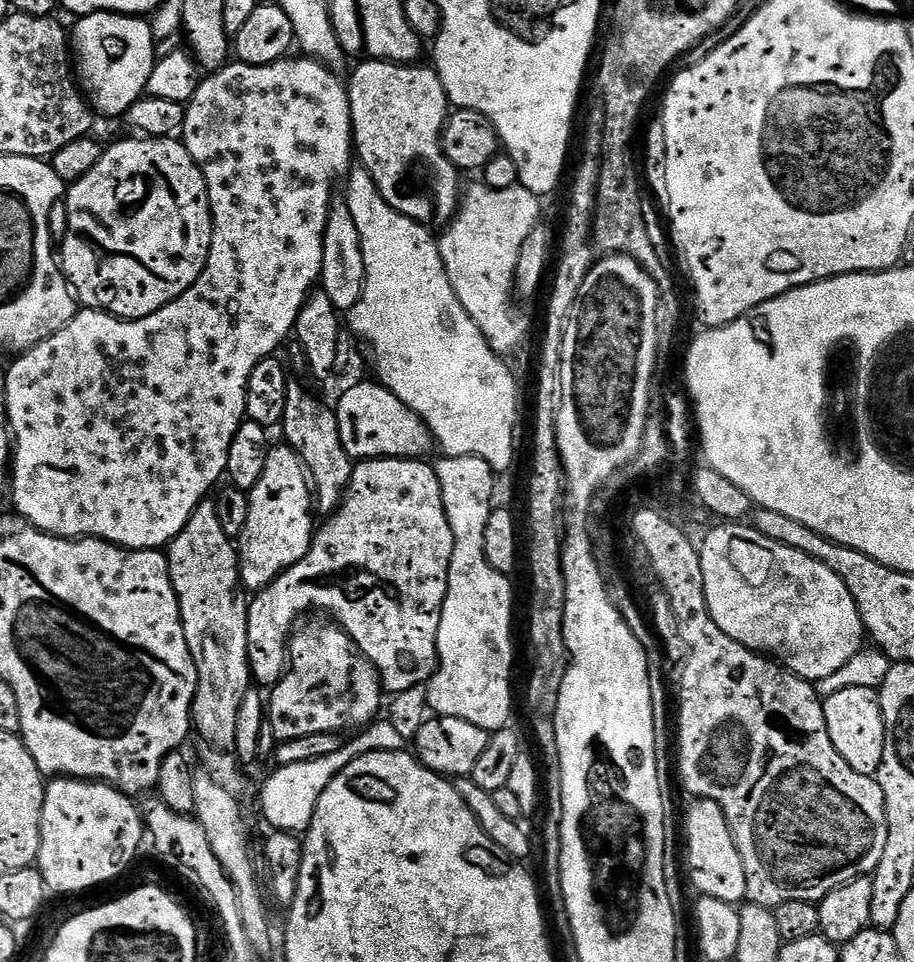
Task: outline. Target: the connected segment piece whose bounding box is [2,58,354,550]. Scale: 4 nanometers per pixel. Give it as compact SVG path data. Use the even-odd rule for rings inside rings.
M285 58L266 66L229 62L217 72L201 79L198 90L185 107L182 143L206 178L212 211L210 254L202 274L192 283L190 290L183 292L162 310L141 320L119 320L109 312L97 312L94 308L77 311L76 317L62 330L58 330L58 334L46 338L46 342L38 346L21 351L15 357L17 360L9 366L8 373L3 373L2 379L6 382L3 403L8 411L12 443L10 493L12 504L16 507L13 509L34 527L52 536L105 540L129 550L160 550L171 544L172 539L184 529L196 507L221 483L220 475L222 478L227 473L231 440L246 420L246 390L250 374L258 362L262 362L265 356L273 355L277 351L275 348L287 336L289 339L293 335L298 314L308 301L309 292L317 287L322 270L326 218L334 199L332 191L339 180L341 183L347 177L354 164L352 115L345 81L340 81L336 77L339 75L319 60L292 59Z

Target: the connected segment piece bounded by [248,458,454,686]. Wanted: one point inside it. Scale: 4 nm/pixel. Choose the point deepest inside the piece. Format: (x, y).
(391, 528)

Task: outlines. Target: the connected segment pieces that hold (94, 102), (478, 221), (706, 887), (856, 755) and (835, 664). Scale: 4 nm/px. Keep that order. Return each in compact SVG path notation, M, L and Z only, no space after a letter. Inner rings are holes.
M95 12L89 16L79 17L77 26L70 32L70 44L74 49L74 68L78 73L78 84L82 89L83 95L86 97L93 113L97 117L100 116L120 116L127 117L129 110L135 103L139 102L141 97L148 91L148 83L150 82L150 74L156 65L156 41L152 39L152 25L147 19L138 16L122 16L119 12Z
M482 182L477 183L477 188L469 196L467 193L466 198L461 199L452 223L439 233L438 243L446 278L450 278L450 286L464 308L471 309L472 304L496 304L513 295L518 254L522 254L522 242L530 238L530 230L541 223L540 204L541 197L525 188L517 186L510 190L494 190Z
M699 798L693 799L691 801L692 805L687 805L686 808L686 815L683 817L682 820L682 832L683 835L686 837L686 860L692 863L692 880L690 876L690 884L697 888L697 893L700 896L709 896L710 898L718 898L718 902L726 902L727 904L735 904L739 905L741 903L740 899L743 901L745 897L747 897L748 891L746 890L746 870L742 866L742 858L738 854L738 846L734 846L734 838L732 837L732 831L730 830L730 826L726 822L726 818L722 814L722 810L718 805L714 803L712 800L702 800Z
M854 686L850 690L838 690L838 694L827 697L823 701L826 730L830 742L834 742L834 750L850 762L858 774L875 777L884 765L884 743L886 730L880 709L880 693L875 688Z
M744 522L721 523L716 526L720 528L710 529L704 544L699 545L710 618L714 618L734 642L779 662L795 676L809 682L830 678L834 670L842 670L866 644L864 623L850 590L846 590L846 582L842 582L830 566L810 558L810 554L770 542L755 526L747 528L746 525Z

